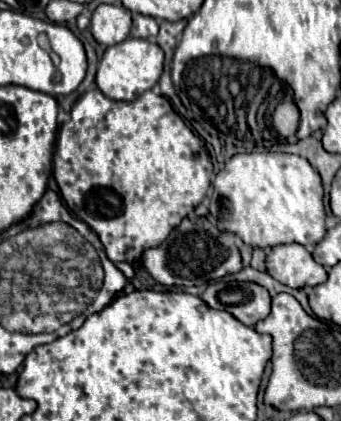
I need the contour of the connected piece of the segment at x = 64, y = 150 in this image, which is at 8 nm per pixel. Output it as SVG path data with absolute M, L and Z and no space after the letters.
M100 89L88 91L74 103L70 121L58 133L54 153L54 179L68 209L98 233L112 263L138 261L144 249L158 247L184 217L194 215L196 205L208 193L210 173L212 159L206 145L174 113L168 99L154 91L130 103L112 101Z

